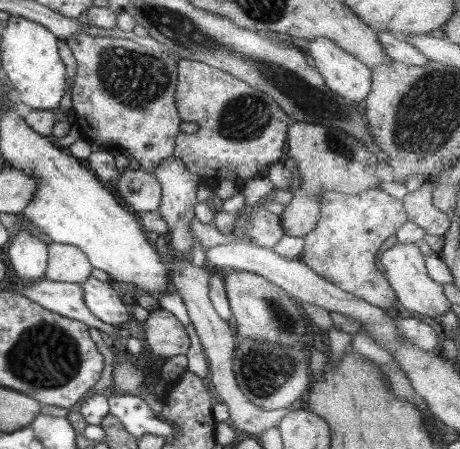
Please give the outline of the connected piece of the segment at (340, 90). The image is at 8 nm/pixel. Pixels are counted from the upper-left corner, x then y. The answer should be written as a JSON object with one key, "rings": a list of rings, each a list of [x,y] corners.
{"rings":[[[317,37],[308,41],[305,54],[311,56],[315,66],[314,69],[321,75],[325,87],[337,97],[353,103],[365,101],[370,92],[371,75],[370,70],[359,62],[352,54],[347,54],[338,46],[335,46],[328,38]]]}

